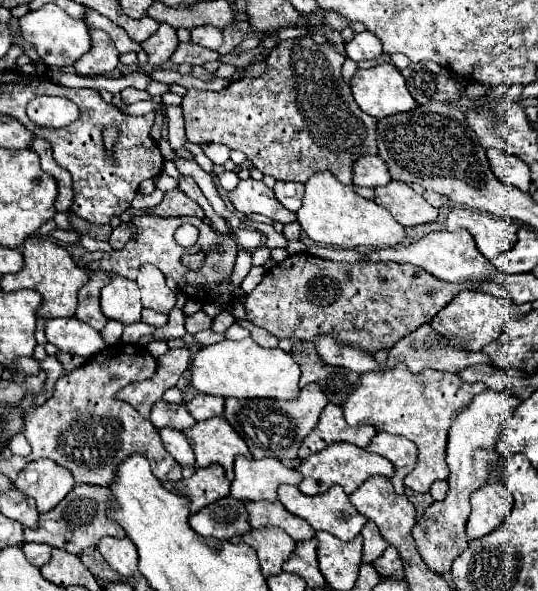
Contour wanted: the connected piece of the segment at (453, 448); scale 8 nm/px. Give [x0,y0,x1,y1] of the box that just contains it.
[413,391,519,573]

